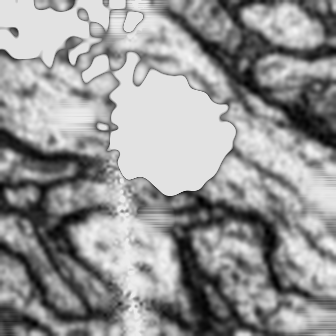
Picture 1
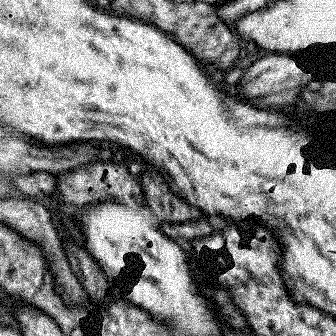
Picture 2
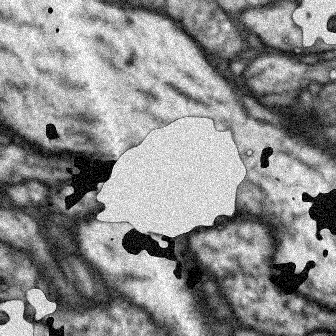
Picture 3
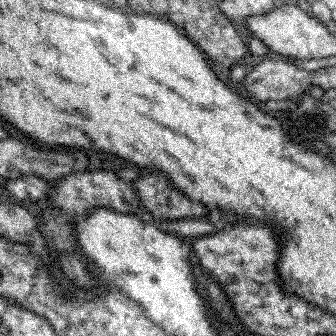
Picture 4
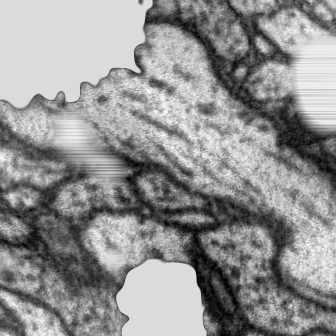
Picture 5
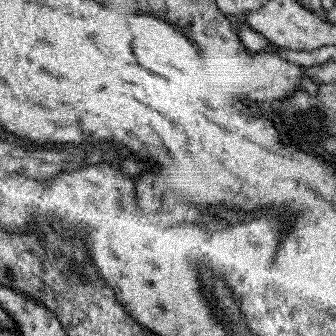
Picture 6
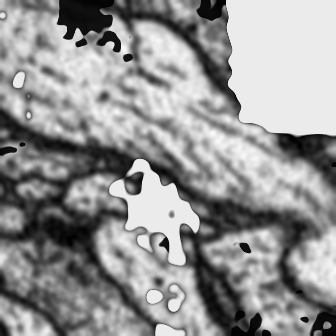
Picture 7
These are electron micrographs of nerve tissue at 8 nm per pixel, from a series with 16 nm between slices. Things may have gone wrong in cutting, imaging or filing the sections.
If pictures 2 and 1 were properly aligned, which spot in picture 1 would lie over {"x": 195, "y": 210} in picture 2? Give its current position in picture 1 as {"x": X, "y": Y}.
{"x": 196, "y": 198}

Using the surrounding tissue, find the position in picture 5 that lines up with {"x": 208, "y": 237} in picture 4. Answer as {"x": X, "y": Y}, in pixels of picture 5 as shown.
{"x": 209, "y": 228}

